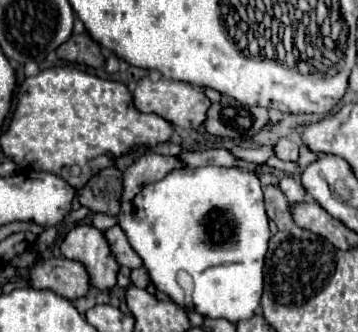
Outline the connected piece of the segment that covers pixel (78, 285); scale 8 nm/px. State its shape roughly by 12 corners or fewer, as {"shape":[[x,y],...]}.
{"shape":[[63,257],[29,269],[35,289],[51,289],[65,299],[89,291],[89,275]]}

